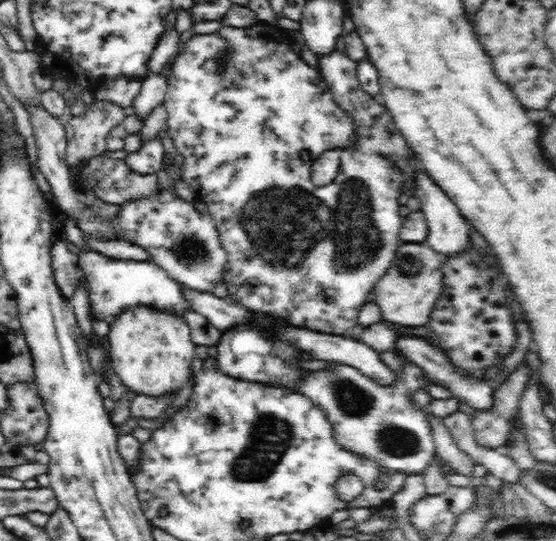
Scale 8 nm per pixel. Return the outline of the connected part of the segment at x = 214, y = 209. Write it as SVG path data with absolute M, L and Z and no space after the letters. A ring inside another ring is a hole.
M223 26L215 33L194 33L192 37L183 45L176 59L173 59L168 66L169 89L164 99L163 105L169 114L166 129L176 146L177 152L184 156L184 162L181 166L181 178L189 182L199 191L207 202L208 210L218 224L218 230L223 245L230 253L230 264L226 267L227 273L224 284L228 293L236 300L242 301L246 309L254 309L263 313L272 313L272 315L282 315L292 325L301 326L305 330L319 332L321 334L344 335L357 323L357 313L361 305L365 303L363 297L369 295L373 289L373 283L389 269L395 249L399 245L399 229L402 223L402 217L399 216L398 206L400 193L403 191L406 179L402 169L392 161L392 158L380 151L361 151L355 155L355 145L358 143L357 135L359 124L355 121L353 112L345 111L344 107L337 105L331 89L323 75L311 65L307 65L301 59L301 53L295 46L296 40L285 29L276 27L270 28L267 39L257 39L257 37L247 37L247 33L241 37L241 29L234 29L231 26ZM228 41L235 43L233 49L233 59L225 67L225 71L216 69L218 59L214 57ZM329 149L341 149L343 159L341 159L341 169L337 177L325 185L325 187L315 187L311 181L311 163Z

